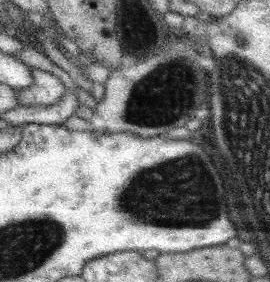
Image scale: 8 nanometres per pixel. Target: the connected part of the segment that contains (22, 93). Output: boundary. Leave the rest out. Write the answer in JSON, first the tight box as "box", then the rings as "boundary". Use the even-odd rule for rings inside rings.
{"box":[16,67,68,105],"boundary":[[[31,67],[34,82],[26,88],[16,89],[21,105],[56,105],[68,93],[65,83],[50,73]]]}

